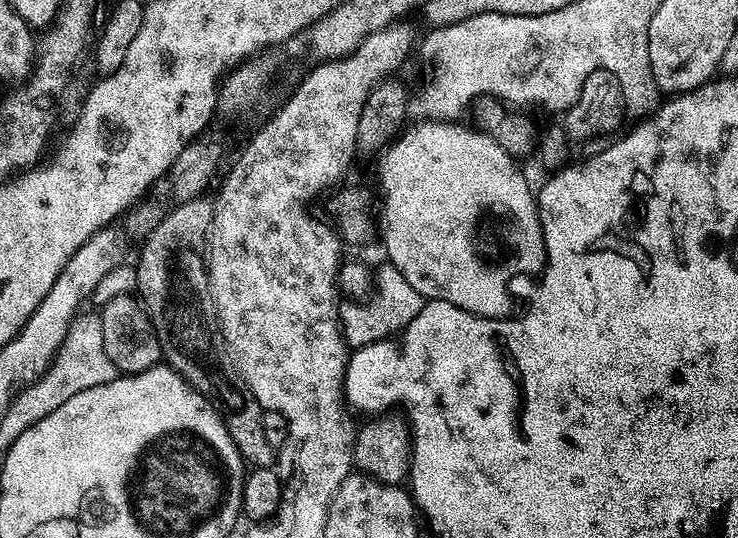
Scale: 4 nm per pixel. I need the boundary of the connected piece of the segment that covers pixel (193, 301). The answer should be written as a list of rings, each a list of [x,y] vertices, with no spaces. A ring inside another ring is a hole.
[[[197,198],[176,205],[176,209],[158,222],[156,229],[143,241],[140,261],[135,261],[136,288],[139,299],[148,309],[148,317],[152,319],[152,328],[160,343],[163,359],[175,368],[192,387],[207,394],[222,409],[224,423],[228,426],[228,433],[244,455],[245,461],[252,468],[271,468],[277,463],[278,452],[266,438],[263,428],[263,414],[265,409],[260,407],[251,390],[244,385],[239,375],[234,374],[234,364],[226,351],[226,345],[220,334],[220,326],[216,322],[216,307],[212,304],[212,291],[208,289],[208,269],[203,255],[196,251],[205,247],[208,239],[208,227],[212,221],[211,199]]]

